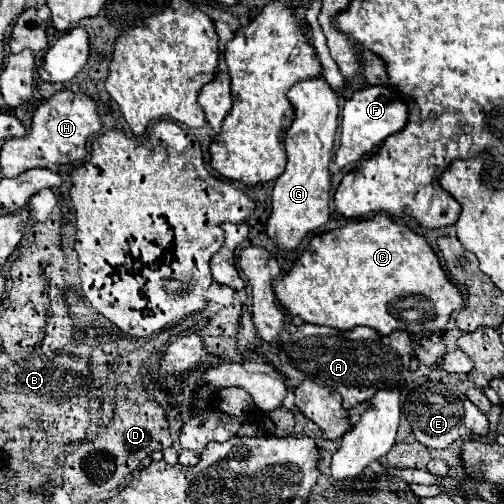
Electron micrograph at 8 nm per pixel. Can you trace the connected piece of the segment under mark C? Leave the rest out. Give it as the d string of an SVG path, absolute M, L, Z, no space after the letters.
M382 213L370 219L348 223L338 231L314 235L308 249L298 257L290 273L282 281L274 281L274 289L282 307L290 315L302 317L306 323L328 325L334 329L366 325L382 335L390 335L396 329L420 337L442 333L446 331L452 313L460 311L464 305L460 289L448 279L428 241L408 225L400 225Z

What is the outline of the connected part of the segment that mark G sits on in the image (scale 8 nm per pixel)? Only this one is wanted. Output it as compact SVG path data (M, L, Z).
M324 77L296 83L288 91L288 99L296 109L296 117L290 129L284 133L288 165L272 191L272 215L266 225L266 235L280 251L296 249L306 233L322 227L330 219L330 159L340 113L338 99L326 85Z

